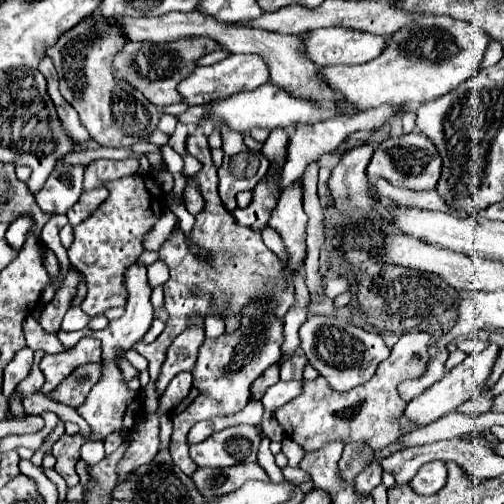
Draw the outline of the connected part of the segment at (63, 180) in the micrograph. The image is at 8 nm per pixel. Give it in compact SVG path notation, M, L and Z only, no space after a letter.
M60 165L56 167L44 189L38 193L38 205L44 213L66 213L78 199L82 191L84 167L82 165Z

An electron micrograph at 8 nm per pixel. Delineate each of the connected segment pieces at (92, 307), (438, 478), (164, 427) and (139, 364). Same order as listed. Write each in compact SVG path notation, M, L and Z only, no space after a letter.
M128 175L120 181L112 181L112 185L104 185L108 189L106 201L80 225L74 227L74 241L66 250L72 267L78 269L86 277L88 293L82 299L82 311L90 317L104 313L108 307L118 307L126 303L126 289L124 289L124 271L128 265L136 263L144 251L144 235L154 227L154 223L162 215L162 205L166 203L166 195L162 187L150 175Z
M430 461L422 465L408 485L418 495L434 495L446 485L446 465L442 461Z
M162 417L160 421L160 449L164 449L164 445L170 443L170 435L172 435L172 421L168 417Z
M128 349L128 351L126 351L126 359L128 359L138 371L146 371L146 369L148 369L148 361L146 361L140 353L136 353L134 349Z

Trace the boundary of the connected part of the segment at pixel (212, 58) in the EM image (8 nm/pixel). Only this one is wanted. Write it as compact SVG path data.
M219 48L211 53L208 53L206 57L202 57L200 61L196 61L196 65L212 65L222 59L225 59L228 55L230 55L230 52L227 49Z

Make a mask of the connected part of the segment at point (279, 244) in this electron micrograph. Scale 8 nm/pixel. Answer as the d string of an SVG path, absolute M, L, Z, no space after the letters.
M265 226L261 231L261 236L264 244L273 251L283 263L286 263L286 247L278 233L269 226Z

